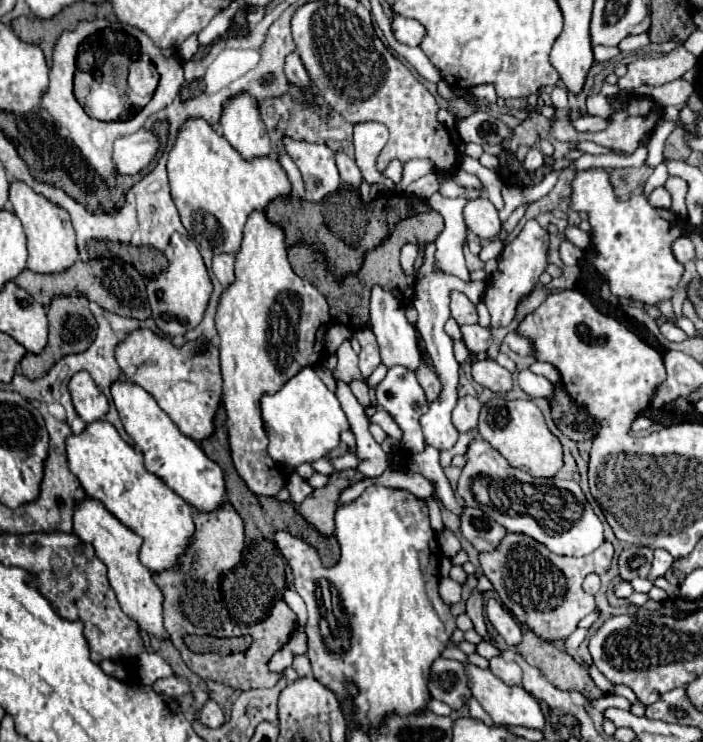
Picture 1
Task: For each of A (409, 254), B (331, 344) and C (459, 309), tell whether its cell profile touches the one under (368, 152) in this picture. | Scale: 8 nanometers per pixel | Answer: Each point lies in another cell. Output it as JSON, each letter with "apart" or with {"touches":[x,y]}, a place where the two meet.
{"A":"apart","B":"apart","C":"apart"}

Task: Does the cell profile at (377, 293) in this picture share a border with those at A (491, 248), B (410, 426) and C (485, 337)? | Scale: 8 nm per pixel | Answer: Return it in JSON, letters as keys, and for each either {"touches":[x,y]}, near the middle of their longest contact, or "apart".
{"A":"apart","B":{"touches":[402,365]},"C":"apart"}

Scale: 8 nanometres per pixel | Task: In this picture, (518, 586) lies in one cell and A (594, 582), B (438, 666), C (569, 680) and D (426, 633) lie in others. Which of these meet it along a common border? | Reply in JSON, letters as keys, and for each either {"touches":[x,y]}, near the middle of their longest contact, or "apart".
{"A":{"touches":[583,581]},"B":"apart","C":{"touches":[540,637]},"D":"apart"}

